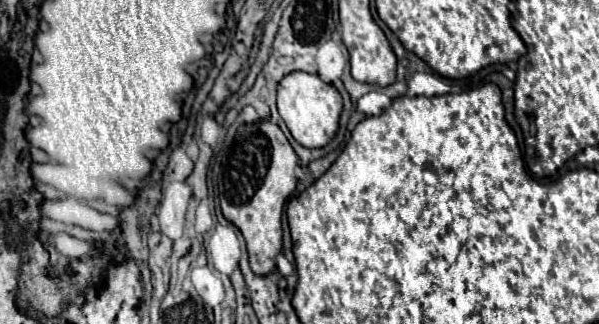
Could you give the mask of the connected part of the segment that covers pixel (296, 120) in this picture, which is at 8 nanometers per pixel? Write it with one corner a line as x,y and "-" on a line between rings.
295,71
295,73
287,73
287,77
279,81
277,109
297,143
301,143
303,147
323,147
331,141
331,137
337,131
343,101
333,85
321,81
313,73

